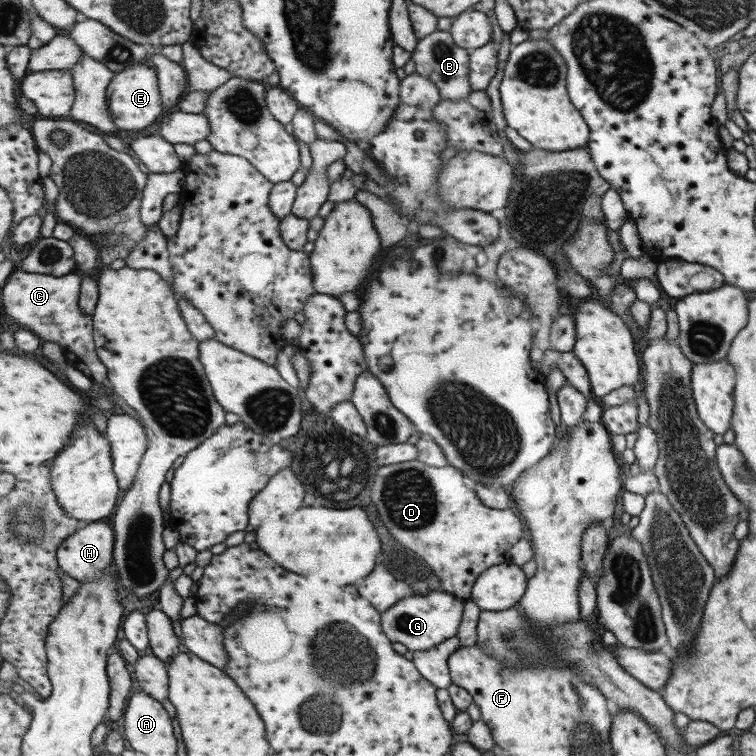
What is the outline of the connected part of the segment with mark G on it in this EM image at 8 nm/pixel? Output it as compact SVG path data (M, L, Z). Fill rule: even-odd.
M436 590L428 596L414 594L382 613L382 627L393 643L402 643L413 652L429 650L453 636L457 637L466 602L467 598L456 597L445 590Z

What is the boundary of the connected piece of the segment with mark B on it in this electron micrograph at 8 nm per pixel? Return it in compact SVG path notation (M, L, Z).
M449 30L436 31L419 40L419 46L413 52L412 59L416 66L415 72L435 82L443 99L466 100L473 92L470 81L470 54L470 51L457 46Z

